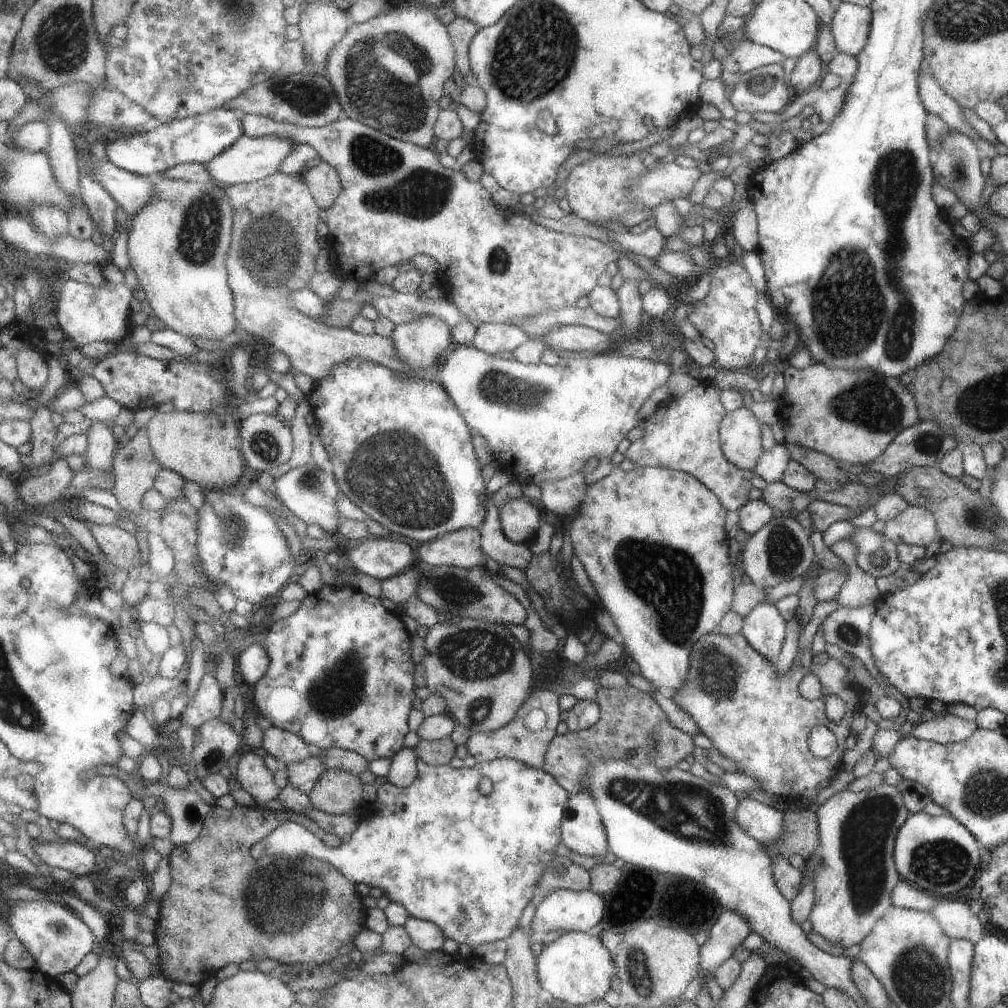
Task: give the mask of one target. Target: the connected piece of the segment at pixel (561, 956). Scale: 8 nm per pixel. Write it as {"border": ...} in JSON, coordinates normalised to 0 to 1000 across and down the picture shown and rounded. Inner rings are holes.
{"border":[[[577,924],[557,928],[551,935],[540,938],[533,948],[533,970],[539,984],[569,998],[598,992],[600,986],[607,982],[610,966],[613,966],[613,958],[596,931]]]}

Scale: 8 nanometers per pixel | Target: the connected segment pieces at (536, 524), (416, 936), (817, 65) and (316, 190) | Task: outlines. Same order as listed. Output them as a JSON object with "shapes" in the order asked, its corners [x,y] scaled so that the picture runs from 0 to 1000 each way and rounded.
{"shapes":[[[[521,492],[499,498],[496,518],[503,534],[525,541],[539,520],[539,504]]],[[[406,909],[400,919],[406,925],[409,937],[420,943],[438,942],[443,933],[434,917],[418,911]]],[[[804,49],[791,58],[785,69],[783,81],[787,90],[792,93],[799,92],[803,87],[813,83],[818,71],[818,65],[811,52],[809,49]]],[[[321,159],[315,165],[305,168],[299,175],[307,185],[315,205],[326,207],[341,188],[334,169]]]]}

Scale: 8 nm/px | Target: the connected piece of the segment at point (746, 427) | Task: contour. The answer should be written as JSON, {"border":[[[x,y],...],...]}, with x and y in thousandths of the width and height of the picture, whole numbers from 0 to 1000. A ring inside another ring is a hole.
{"border":[[[737,402],[721,408],[717,413],[713,437],[719,455],[737,466],[746,466],[757,447],[753,419]]]}

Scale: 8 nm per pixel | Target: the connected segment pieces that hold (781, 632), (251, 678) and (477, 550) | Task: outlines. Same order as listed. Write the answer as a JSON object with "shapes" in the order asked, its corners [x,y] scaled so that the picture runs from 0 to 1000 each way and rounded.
{"shapes":[[[[765,598],[751,599],[736,613],[733,630],[759,655],[769,657],[779,631],[779,613]]],[[[250,639],[236,651],[234,666],[238,673],[244,674],[249,680],[263,673],[267,663],[269,663],[269,651],[262,639]]],[[[461,524],[436,534],[432,538],[418,539],[414,549],[420,559],[431,563],[451,562],[453,563],[481,563],[483,553],[478,544],[478,526]]]]}

